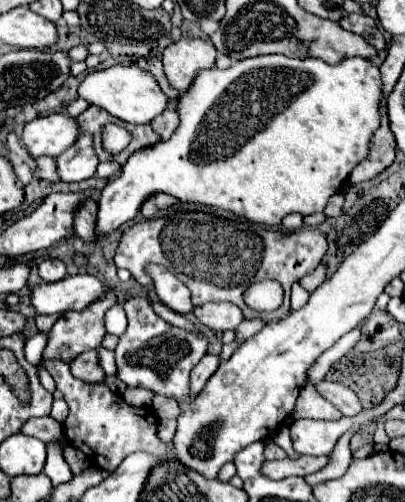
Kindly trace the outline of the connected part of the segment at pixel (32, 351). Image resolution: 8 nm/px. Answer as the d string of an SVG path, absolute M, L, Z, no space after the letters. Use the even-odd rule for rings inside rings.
M39 332L35 336L29 338L25 342L25 358L31 363L38 365L42 358L43 350L47 343L48 334Z

